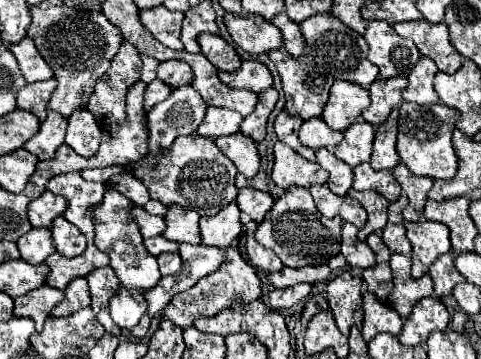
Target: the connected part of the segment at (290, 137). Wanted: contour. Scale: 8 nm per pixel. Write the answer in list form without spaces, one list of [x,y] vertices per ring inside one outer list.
[[[281,110],[281,112],[277,114],[277,118],[275,118],[275,134],[277,134],[277,138],[279,138],[283,144],[291,146],[291,148],[293,148],[297,154],[301,154],[303,158],[315,160],[315,150],[303,146],[303,144],[299,142],[299,138],[297,138],[297,132],[299,132],[301,124],[303,124],[301,118],[291,116],[287,110]]]

